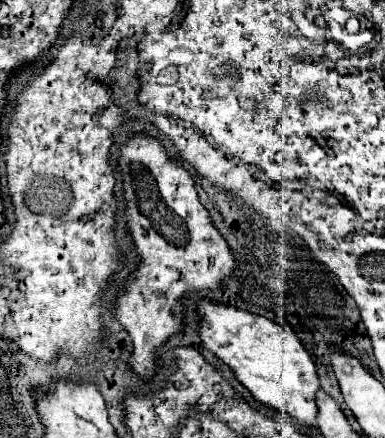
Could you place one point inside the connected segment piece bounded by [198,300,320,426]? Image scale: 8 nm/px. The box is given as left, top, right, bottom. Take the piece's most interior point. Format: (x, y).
(267, 358)

